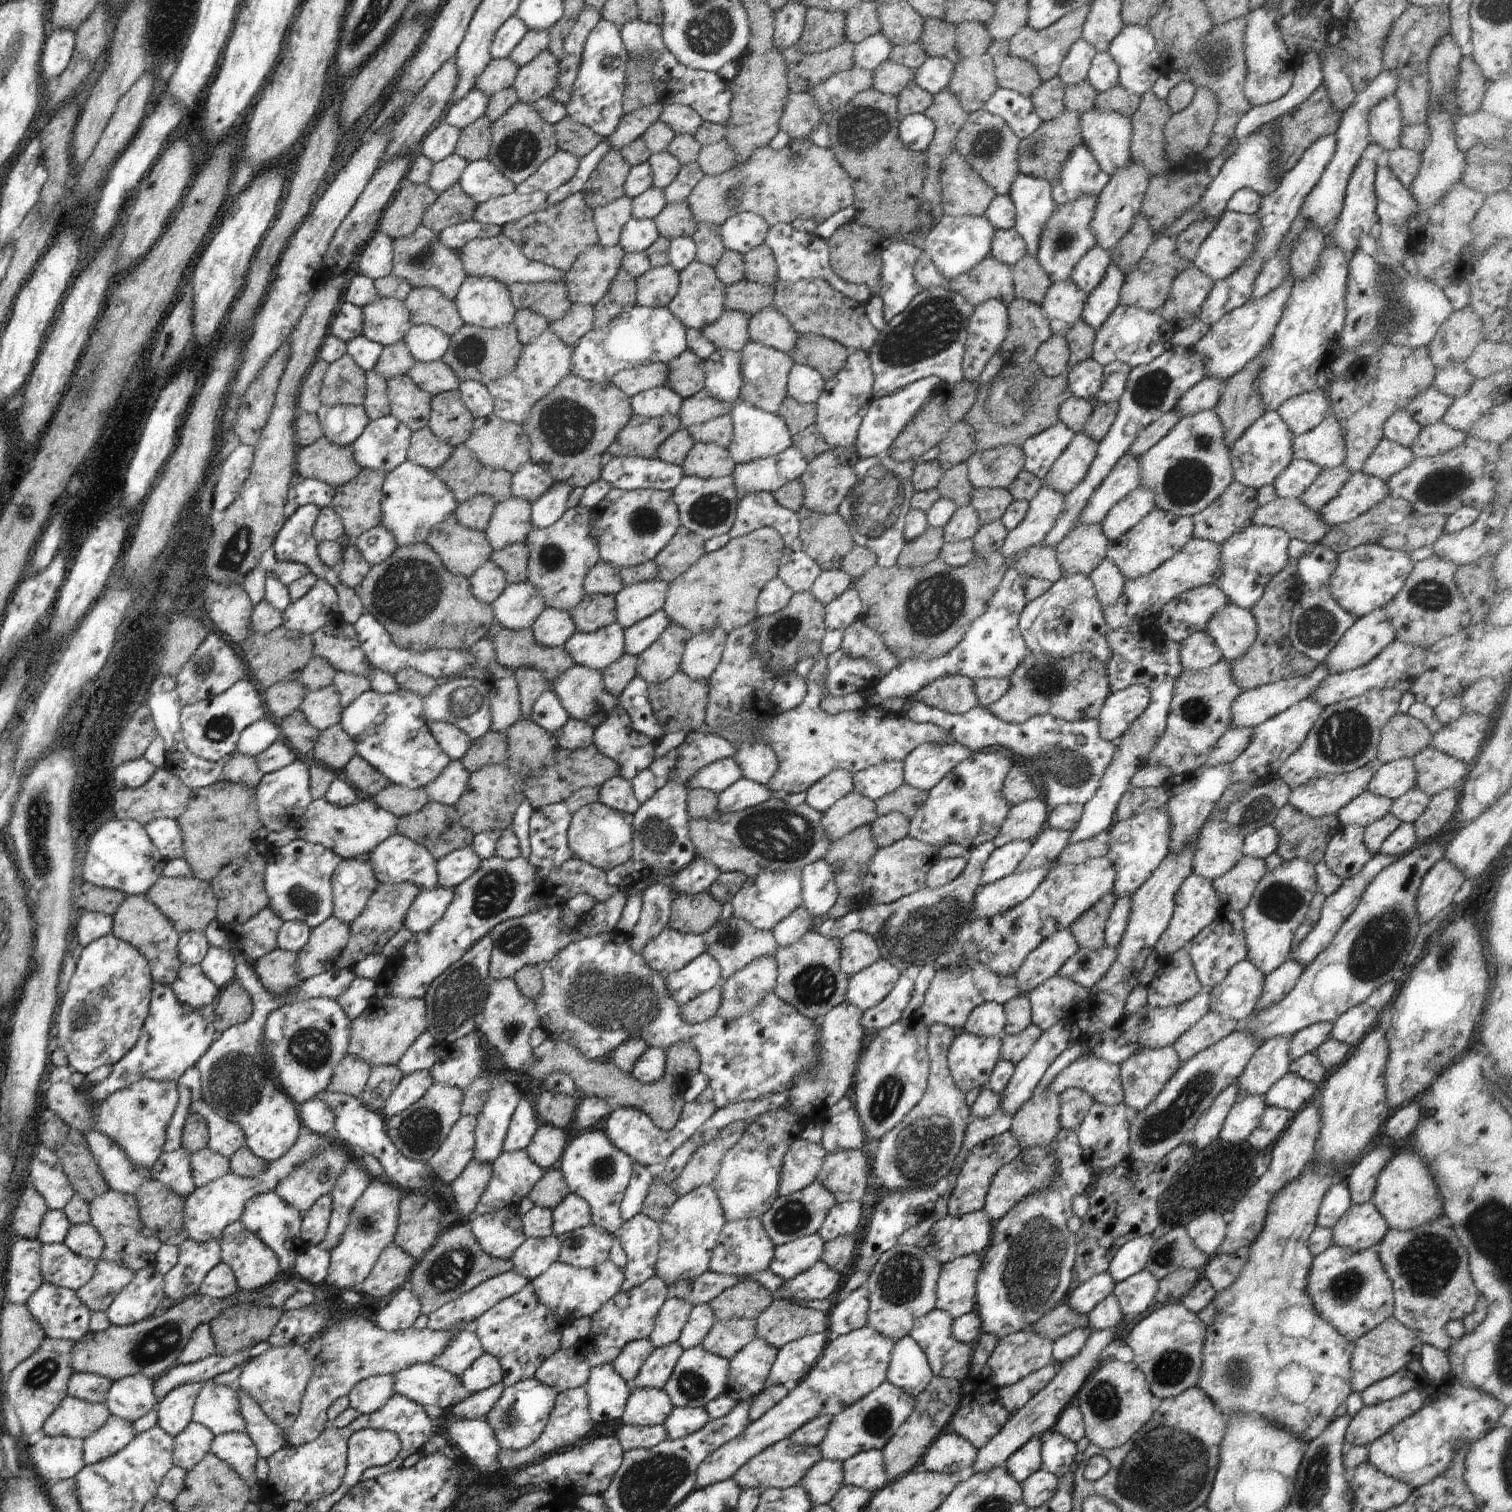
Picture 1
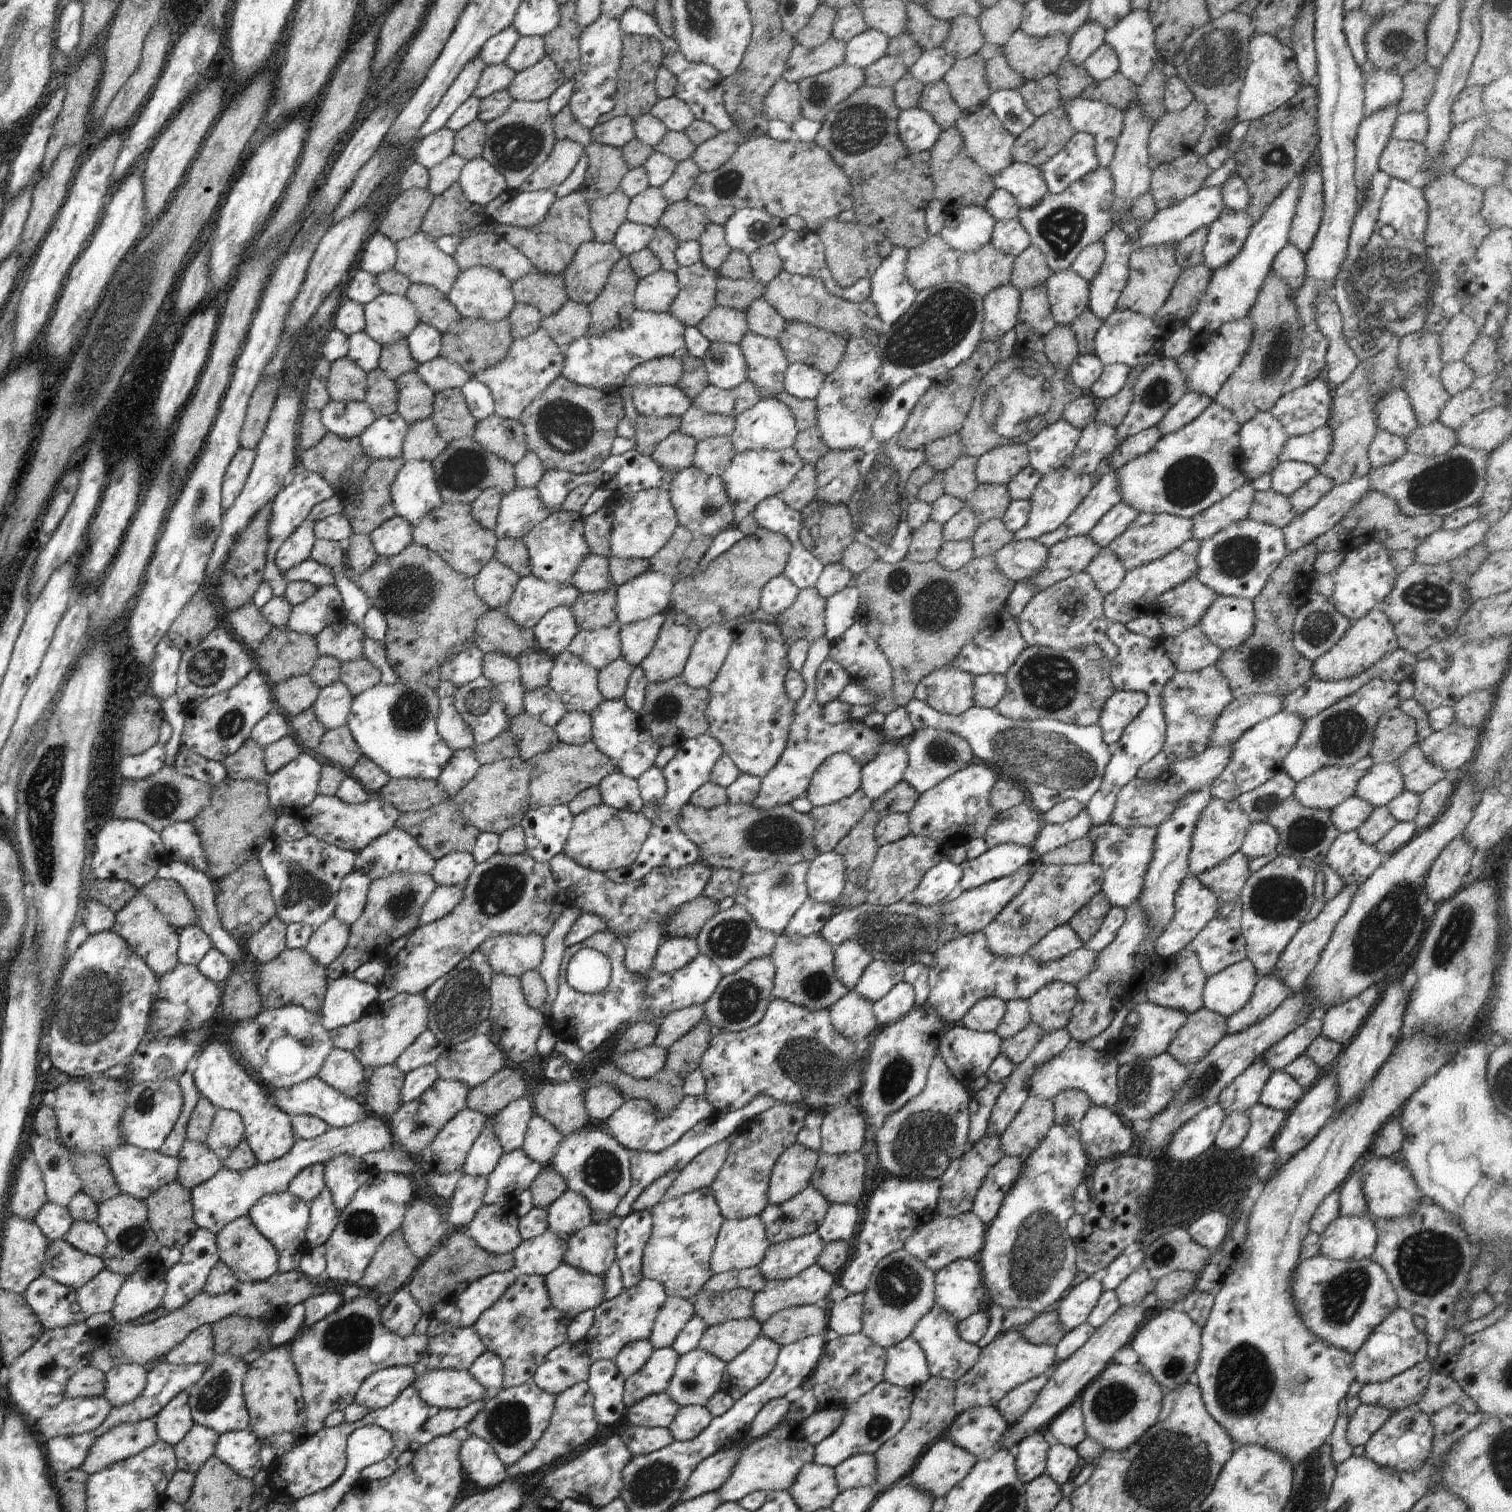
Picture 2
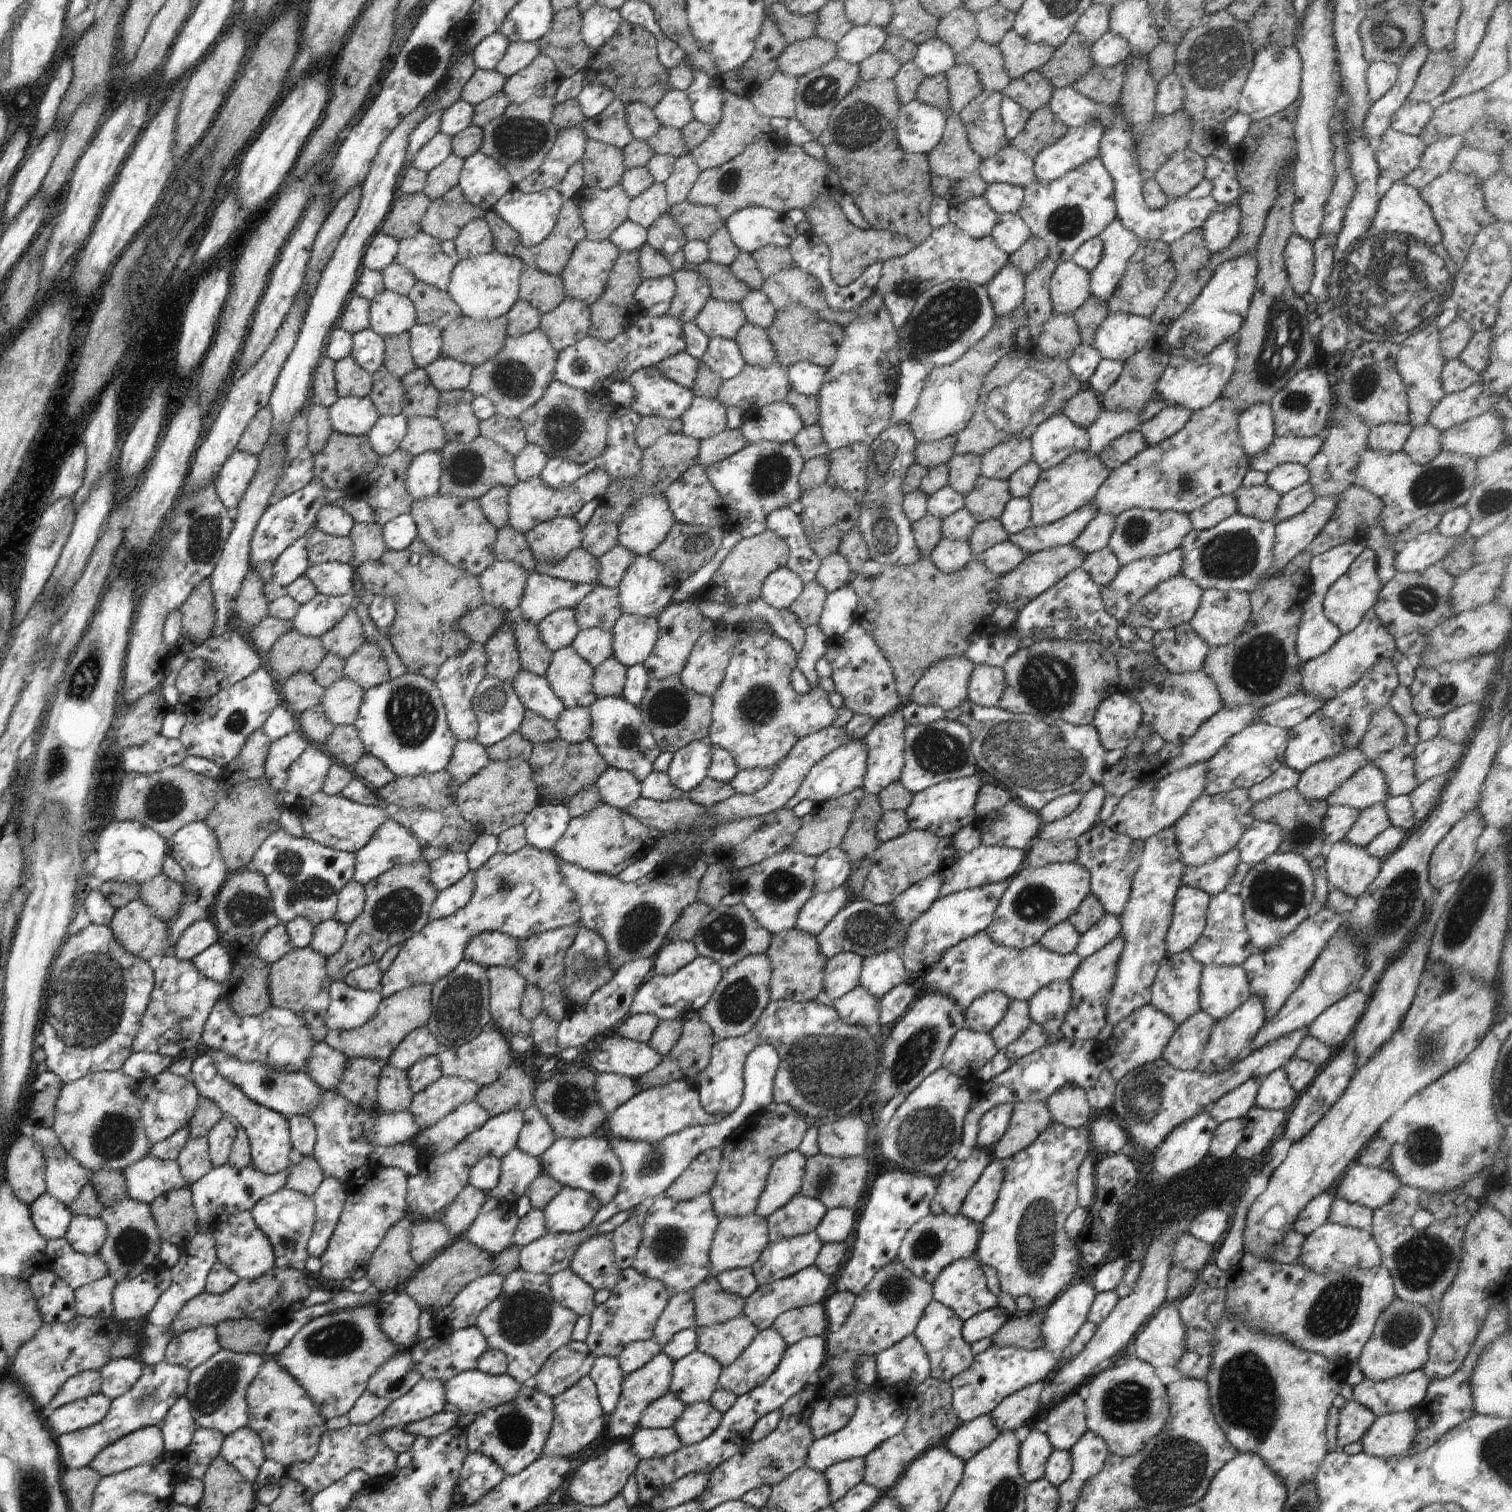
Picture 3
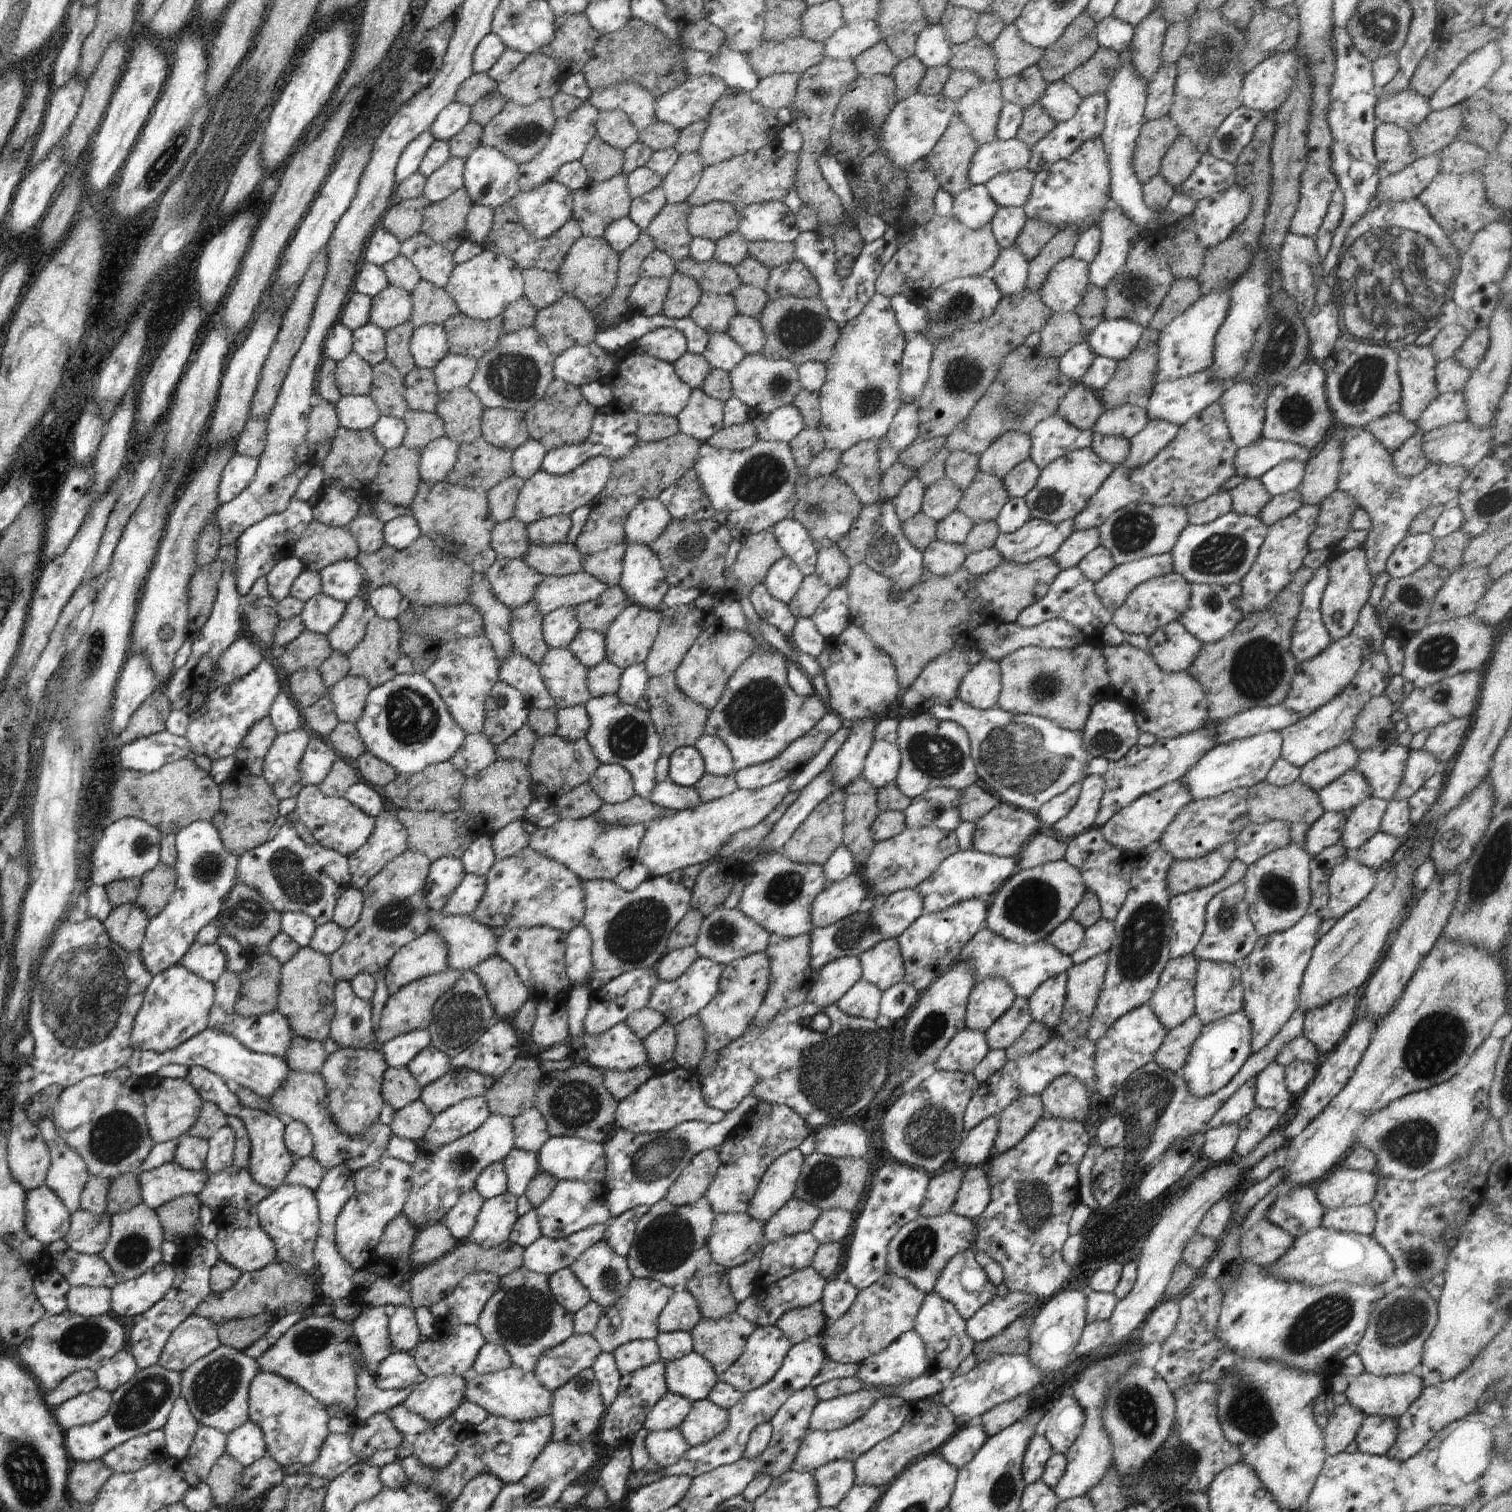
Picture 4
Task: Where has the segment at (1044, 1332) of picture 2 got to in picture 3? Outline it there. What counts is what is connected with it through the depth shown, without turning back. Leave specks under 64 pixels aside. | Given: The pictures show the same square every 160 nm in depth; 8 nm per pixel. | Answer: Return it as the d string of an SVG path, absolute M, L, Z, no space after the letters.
M1032 1310L1028 1313L1027 1316L1018 1315L1016 1318L1009 1318L1003 1325L1002 1328L998 1329L998 1332L995 1332L992 1336L992 1342L994 1345L999 1347L1016 1347L1019 1349L1026 1349L1027 1351L1033 1351L1034 1349L1042 1349L1044 1344L1043 1338L1041 1337L1041 1327L1042 1321L1044 1320L1045 1312L1041 1310Z

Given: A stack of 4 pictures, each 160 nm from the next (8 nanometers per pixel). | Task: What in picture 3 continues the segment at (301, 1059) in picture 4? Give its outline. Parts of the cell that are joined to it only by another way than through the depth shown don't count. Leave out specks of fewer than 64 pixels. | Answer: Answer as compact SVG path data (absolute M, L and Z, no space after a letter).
M320 1041L313 1046L310 1058L305 1060L305 1067L300 1071L304 1071L322 1089L337 1092L347 1060L345 1054Z

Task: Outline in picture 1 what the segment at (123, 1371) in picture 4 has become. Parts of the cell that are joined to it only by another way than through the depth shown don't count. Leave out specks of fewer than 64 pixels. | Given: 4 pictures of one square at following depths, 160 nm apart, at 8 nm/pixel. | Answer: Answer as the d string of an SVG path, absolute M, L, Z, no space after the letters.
M133 1374L112 1382L104 1402L110 1414L133 1423L155 1410L158 1401L154 1396L153 1381L147 1376Z

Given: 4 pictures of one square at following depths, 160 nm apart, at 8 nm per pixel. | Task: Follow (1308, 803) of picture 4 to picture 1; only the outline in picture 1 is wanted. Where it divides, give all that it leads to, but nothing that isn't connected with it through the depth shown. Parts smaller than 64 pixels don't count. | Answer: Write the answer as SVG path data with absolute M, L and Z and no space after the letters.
M1290 803L1285 804L1275 816L1271 824L1279 834L1279 845L1276 849L1285 861L1302 859L1313 865L1323 860L1328 842L1342 826L1337 815L1328 815L1320 818L1312 818L1299 810L1296 810Z

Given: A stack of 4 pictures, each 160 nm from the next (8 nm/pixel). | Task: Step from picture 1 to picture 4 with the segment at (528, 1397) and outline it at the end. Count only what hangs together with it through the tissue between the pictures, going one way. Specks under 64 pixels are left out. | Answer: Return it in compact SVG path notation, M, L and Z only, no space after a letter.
M490 1415L484 1422L477 1425L467 1425L465 1427L467 1432L466 1438L460 1445L460 1450L456 1458L443 1469L435 1471L427 1467L418 1456L414 1454L404 1454L399 1458L399 1464L402 1466L410 1483L416 1483L421 1489L430 1489L444 1498L445 1505L452 1500L456 1500L463 1491L466 1483L479 1474L488 1473L498 1477L504 1485L517 1483L522 1480L533 1467L533 1462L538 1458L538 1455L544 1450L544 1447L553 1438L553 1420L550 1416L538 1417L533 1421L514 1422L504 1417Z

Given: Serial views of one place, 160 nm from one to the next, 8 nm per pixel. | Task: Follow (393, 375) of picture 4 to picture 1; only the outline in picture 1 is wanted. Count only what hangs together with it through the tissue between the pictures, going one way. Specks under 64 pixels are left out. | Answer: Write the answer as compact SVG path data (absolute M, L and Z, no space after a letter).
M374 369L365 371L366 392L364 410L369 420L379 419L391 414L387 397L387 380L383 379Z

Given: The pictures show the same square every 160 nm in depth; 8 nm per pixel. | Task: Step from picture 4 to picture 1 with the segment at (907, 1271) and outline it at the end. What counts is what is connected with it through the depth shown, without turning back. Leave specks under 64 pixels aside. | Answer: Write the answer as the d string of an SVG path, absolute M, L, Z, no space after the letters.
M984 1209L961 1217L948 1215L942 1220L934 1222L928 1234L921 1238L915 1246L927 1252L934 1260L943 1265L962 1255L982 1254L991 1242L992 1231L993 1227L990 1226L989 1216L984 1212Z

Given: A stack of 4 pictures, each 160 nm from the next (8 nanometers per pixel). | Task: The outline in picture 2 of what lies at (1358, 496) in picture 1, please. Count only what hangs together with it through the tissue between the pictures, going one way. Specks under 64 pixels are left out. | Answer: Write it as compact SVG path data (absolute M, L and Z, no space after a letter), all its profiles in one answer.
M1354 477L1347 483L1334 485L1330 492L1327 492L1312 508L1309 508L1302 514L1297 514L1289 525L1282 527L1285 536L1285 545L1289 551L1297 551L1302 546L1312 543L1316 537L1322 536L1328 532L1335 524L1338 524L1347 514L1348 511L1371 490L1369 478Z

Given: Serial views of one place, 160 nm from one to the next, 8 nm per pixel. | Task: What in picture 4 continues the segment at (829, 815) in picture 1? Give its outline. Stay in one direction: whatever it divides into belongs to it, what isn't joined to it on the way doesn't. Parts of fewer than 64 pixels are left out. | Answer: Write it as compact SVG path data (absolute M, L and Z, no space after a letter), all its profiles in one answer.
M838 788L826 800L818 804L810 816L794 831L780 852L795 863L802 863L803 865L814 863L821 867L826 864L830 855L843 844L846 795L844 788Z

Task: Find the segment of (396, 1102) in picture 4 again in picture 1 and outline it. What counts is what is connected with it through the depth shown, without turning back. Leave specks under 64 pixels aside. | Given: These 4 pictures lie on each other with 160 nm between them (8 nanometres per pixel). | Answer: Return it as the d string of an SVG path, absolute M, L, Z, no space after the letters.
M378 1065L371 1067L364 1092L359 1096L364 1106L371 1111L383 1110L388 1097L400 1084L403 1072L398 1065Z

